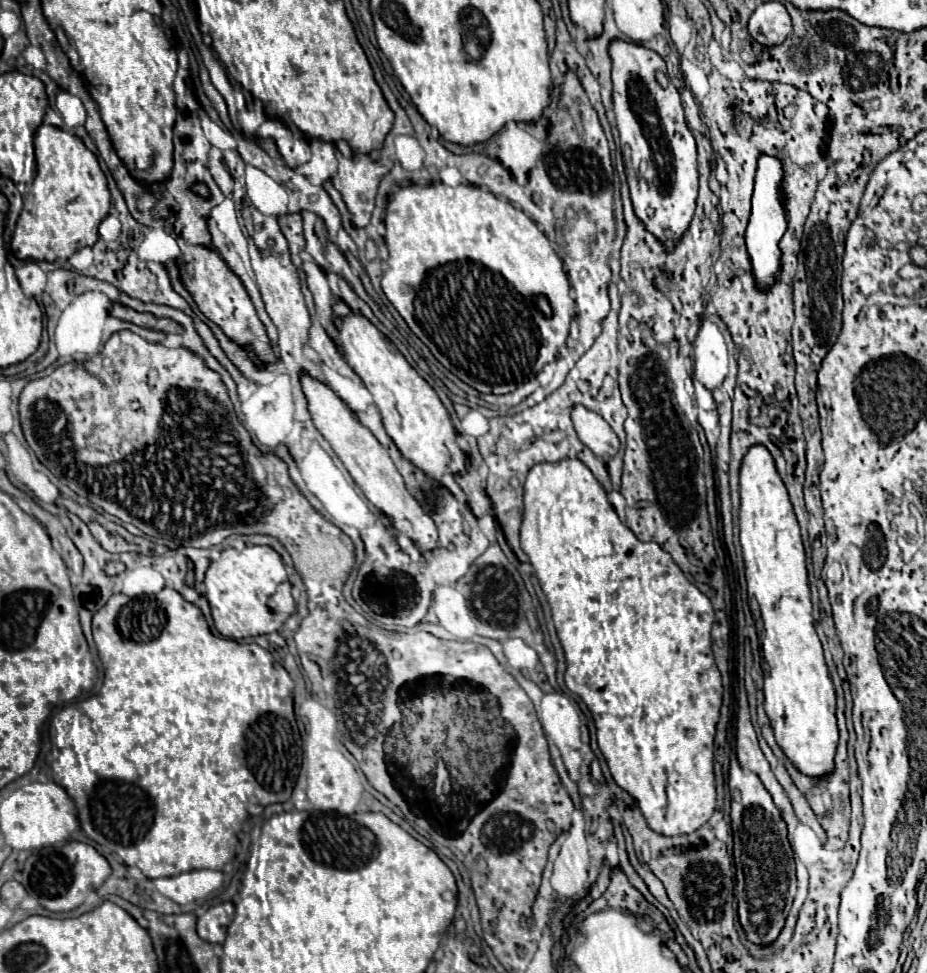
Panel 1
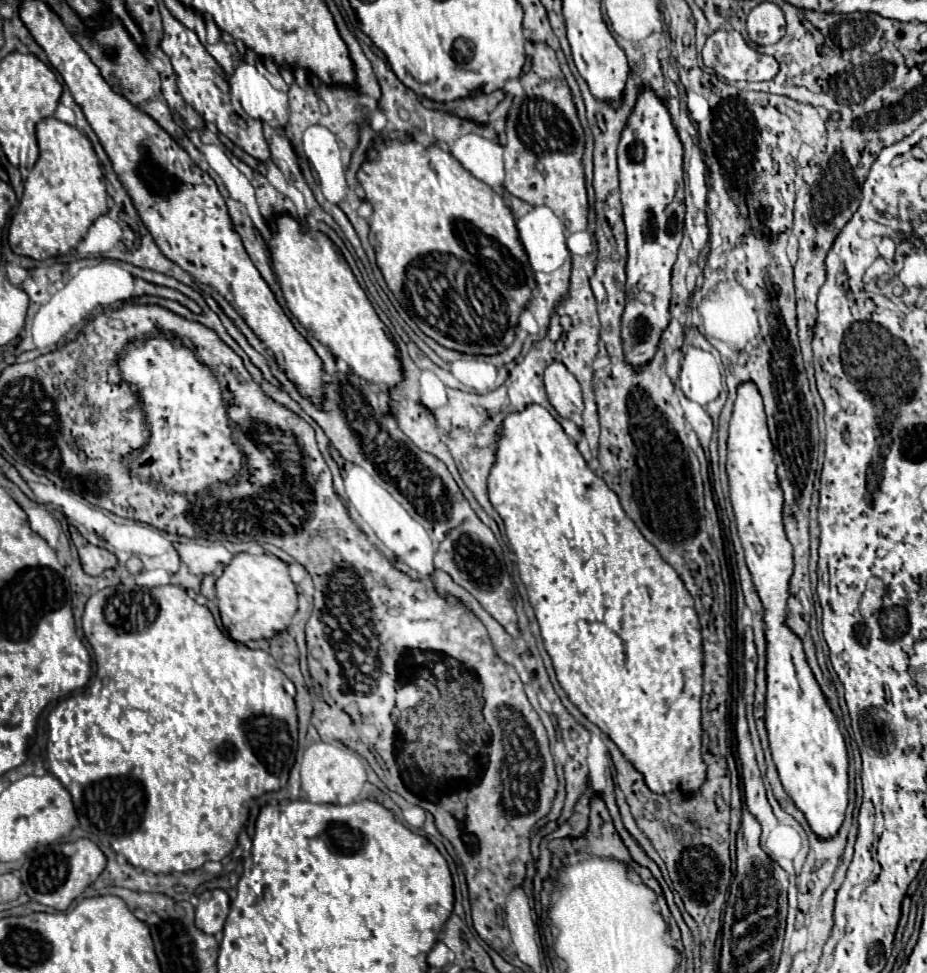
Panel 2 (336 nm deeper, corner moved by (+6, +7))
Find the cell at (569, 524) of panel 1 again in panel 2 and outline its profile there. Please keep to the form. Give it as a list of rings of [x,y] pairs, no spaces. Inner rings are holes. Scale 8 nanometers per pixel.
[[[531,405],[525,407],[521,413],[513,413],[503,421],[503,431],[499,439],[499,451],[495,467],[489,475],[489,499],[497,513],[501,515],[505,523],[505,533],[509,537],[509,545],[513,553],[517,555],[517,567],[521,573],[521,581],[527,587],[529,601],[535,609],[541,637],[545,643],[545,649],[549,657],[553,659],[553,669],[557,673],[557,681],[567,693],[569,701],[591,721],[595,723],[603,733],[609,735],[609,739],[619,747],[623,757],[643,775],[645,785],[657,793],[665,795],[671,791],[681,791],[683,795],[693,795],[699,791],[707,777],[707,765],[701,759],[701,693],[703,693],[703,639],[701,639],[701,625],[695,611],[693,597],[685,589],[681,577],[677,571],[661,559],[659,551],[641,535],[641,531],[635,527],[635,523],[625,515],[619,497],[615,491],[611,491],[601,477],[597,477],[581,457],[577,445],[565,435],[563,427],[551,417],[551,413],[545,407]]]

